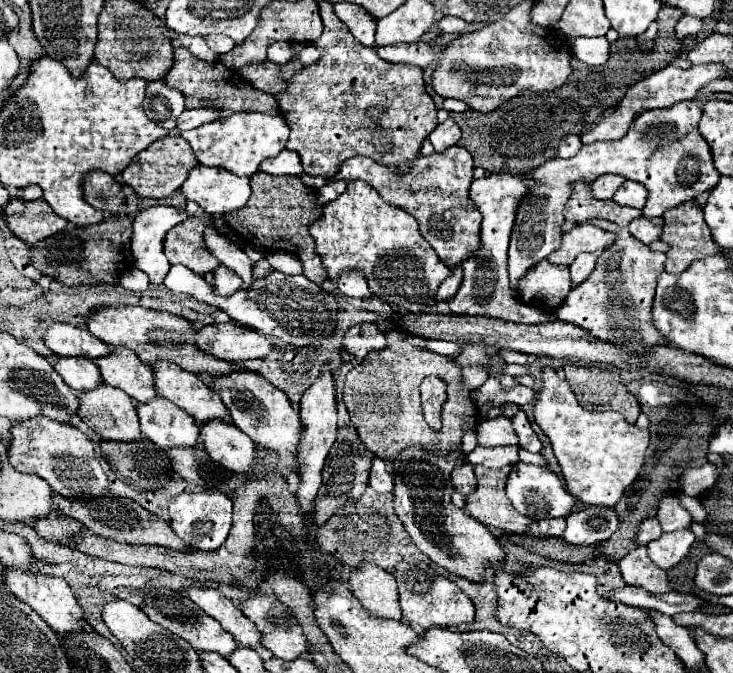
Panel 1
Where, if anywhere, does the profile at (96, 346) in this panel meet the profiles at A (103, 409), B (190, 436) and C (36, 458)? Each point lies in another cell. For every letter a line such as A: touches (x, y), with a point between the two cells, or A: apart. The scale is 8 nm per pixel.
A: apart
B: apart
C: apart

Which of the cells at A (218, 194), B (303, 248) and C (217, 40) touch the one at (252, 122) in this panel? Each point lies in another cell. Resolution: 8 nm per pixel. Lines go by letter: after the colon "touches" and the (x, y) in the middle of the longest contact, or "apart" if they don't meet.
A: touches (224, 169)
B: touches (274, 174)
C: apart

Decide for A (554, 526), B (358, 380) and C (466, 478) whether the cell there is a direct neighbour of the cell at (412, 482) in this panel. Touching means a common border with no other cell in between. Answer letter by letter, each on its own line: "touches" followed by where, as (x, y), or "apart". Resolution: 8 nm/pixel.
A: apart
B: touches (426, 450)
C: touches (450, 475)

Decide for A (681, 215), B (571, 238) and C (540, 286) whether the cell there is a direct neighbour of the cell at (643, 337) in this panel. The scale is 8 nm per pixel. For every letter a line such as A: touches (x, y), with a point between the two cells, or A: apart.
A: touches (665, 262)
B: touches (607, 246)
C: touches (564, 299)

